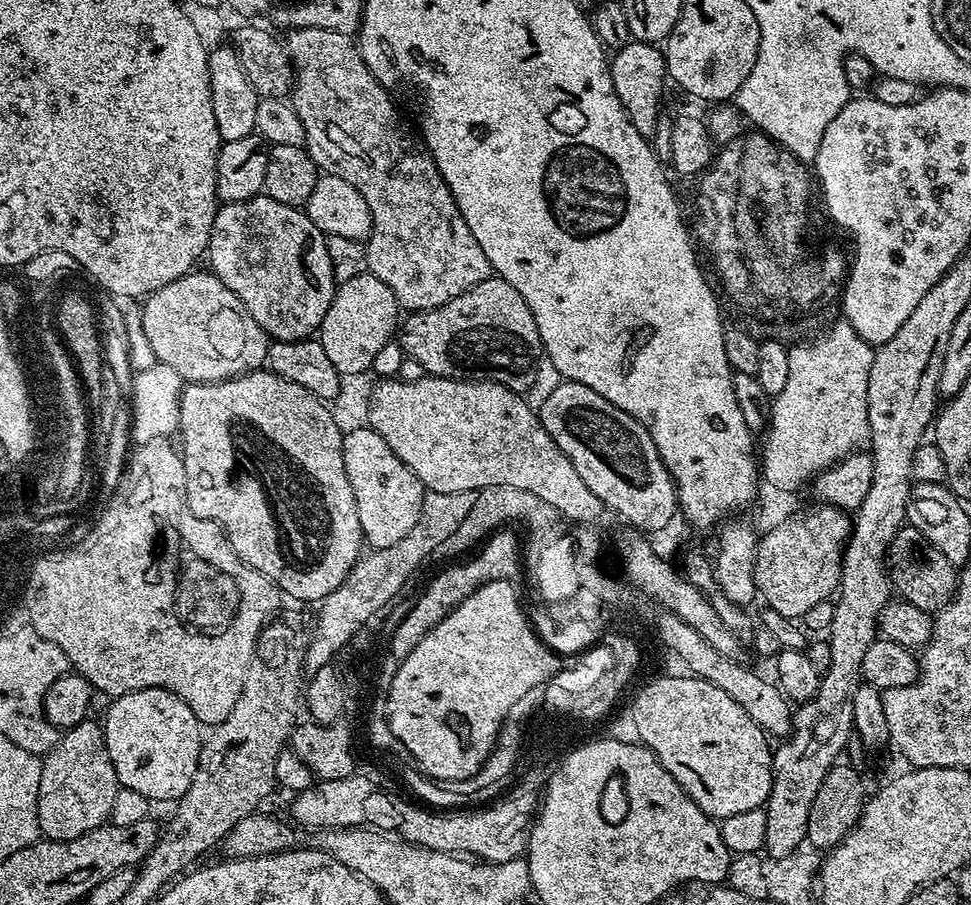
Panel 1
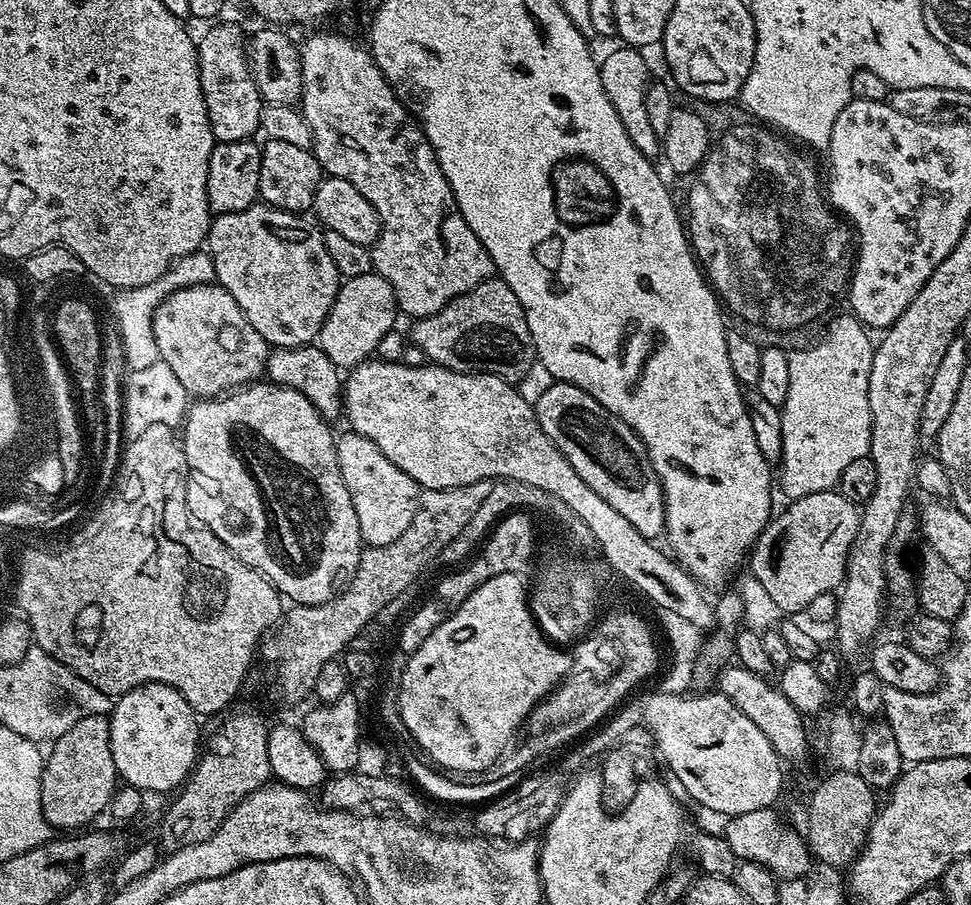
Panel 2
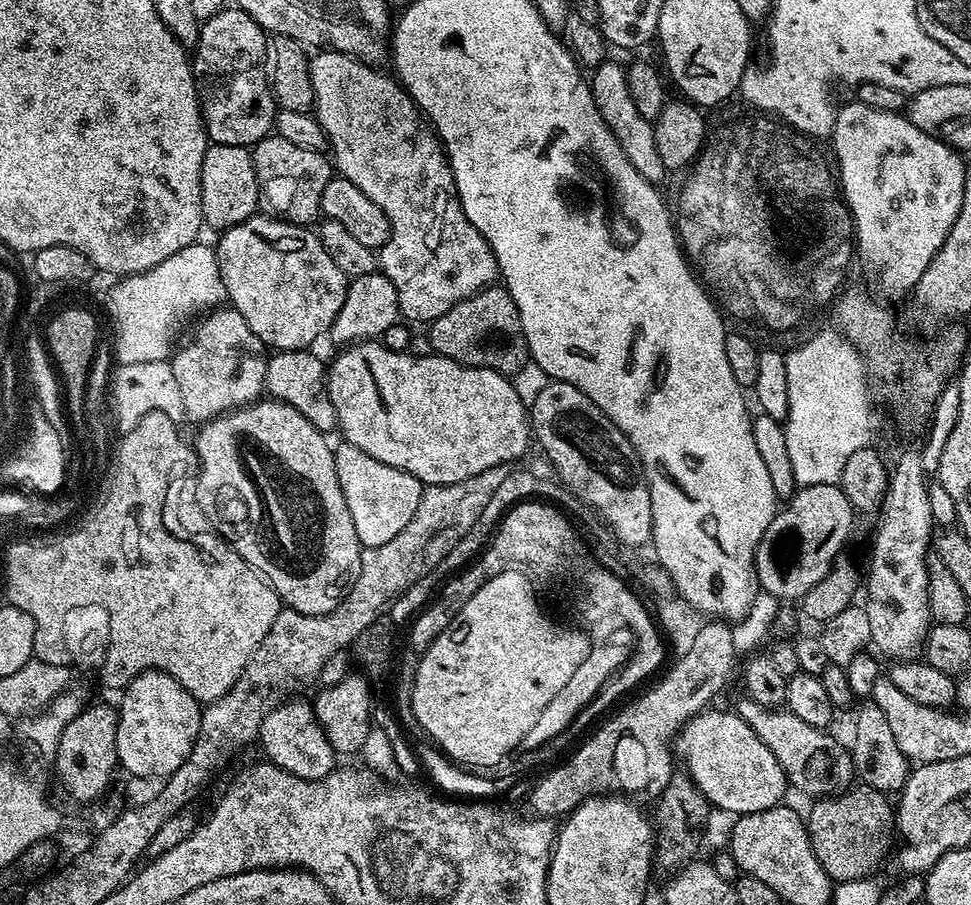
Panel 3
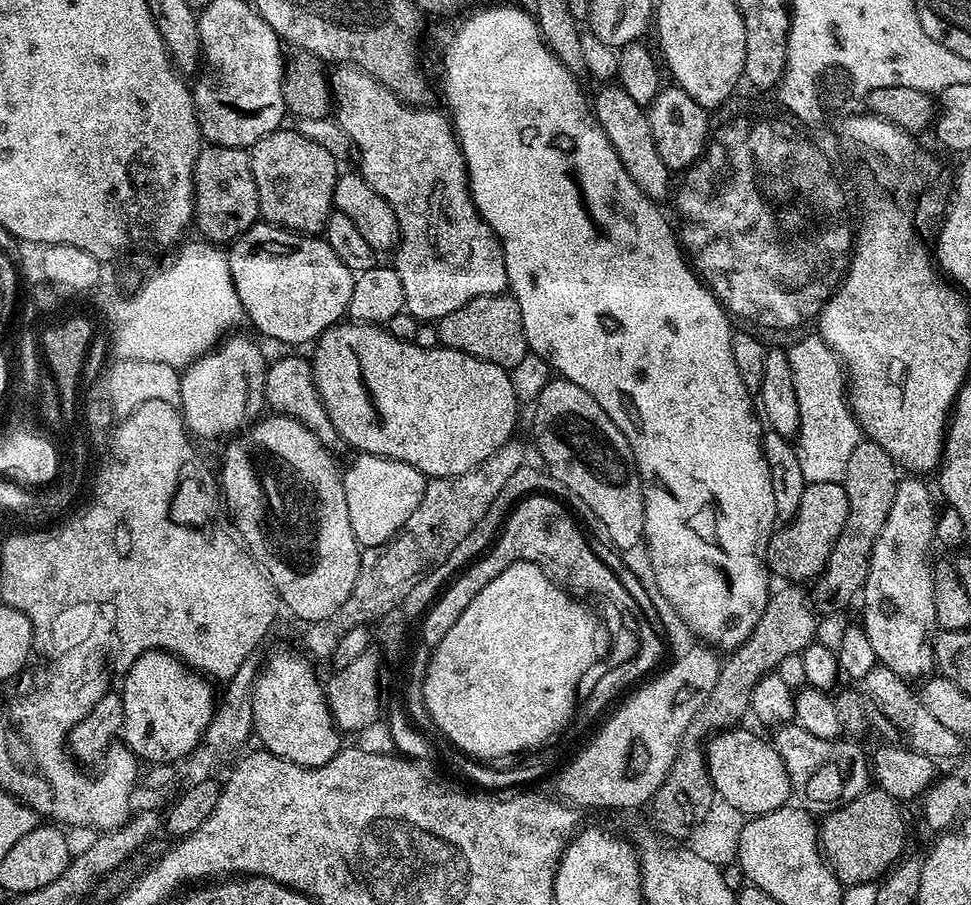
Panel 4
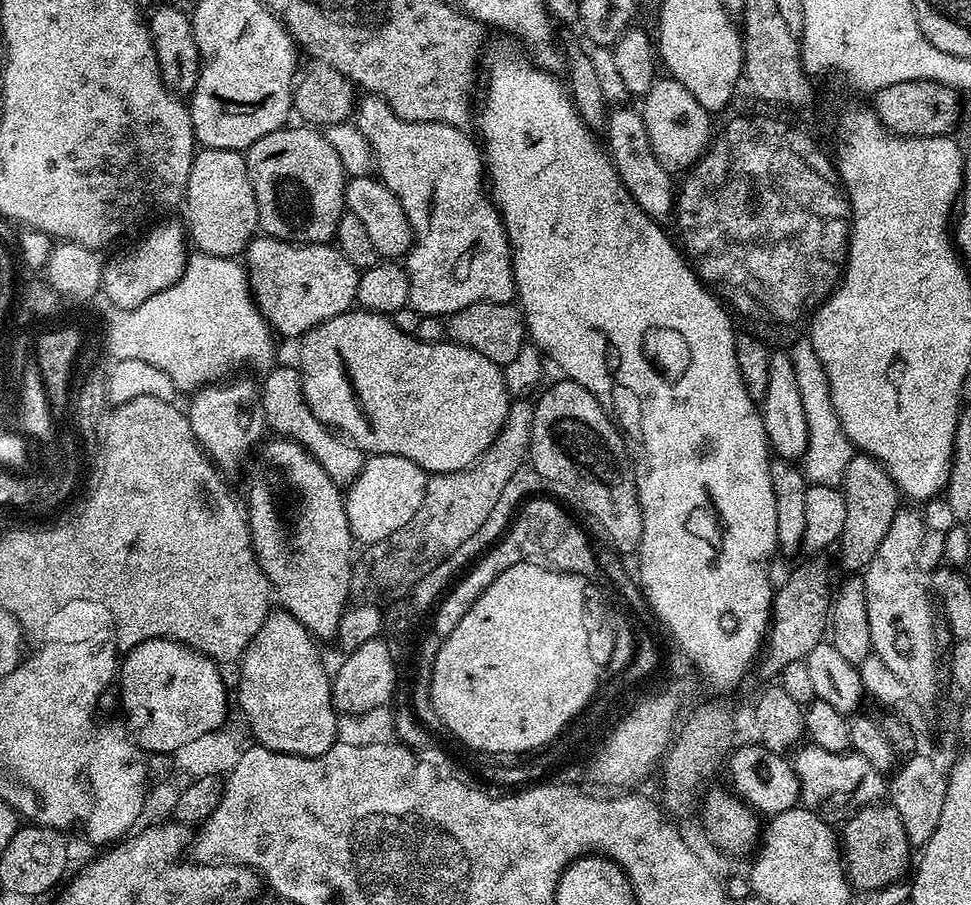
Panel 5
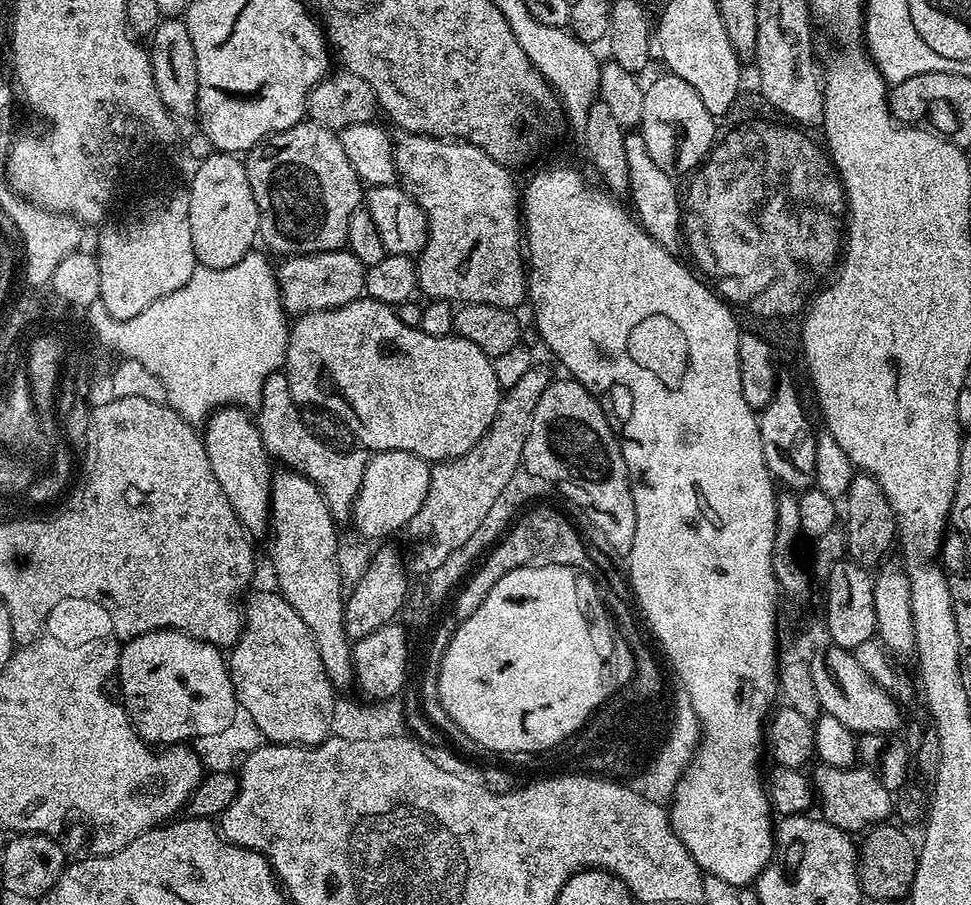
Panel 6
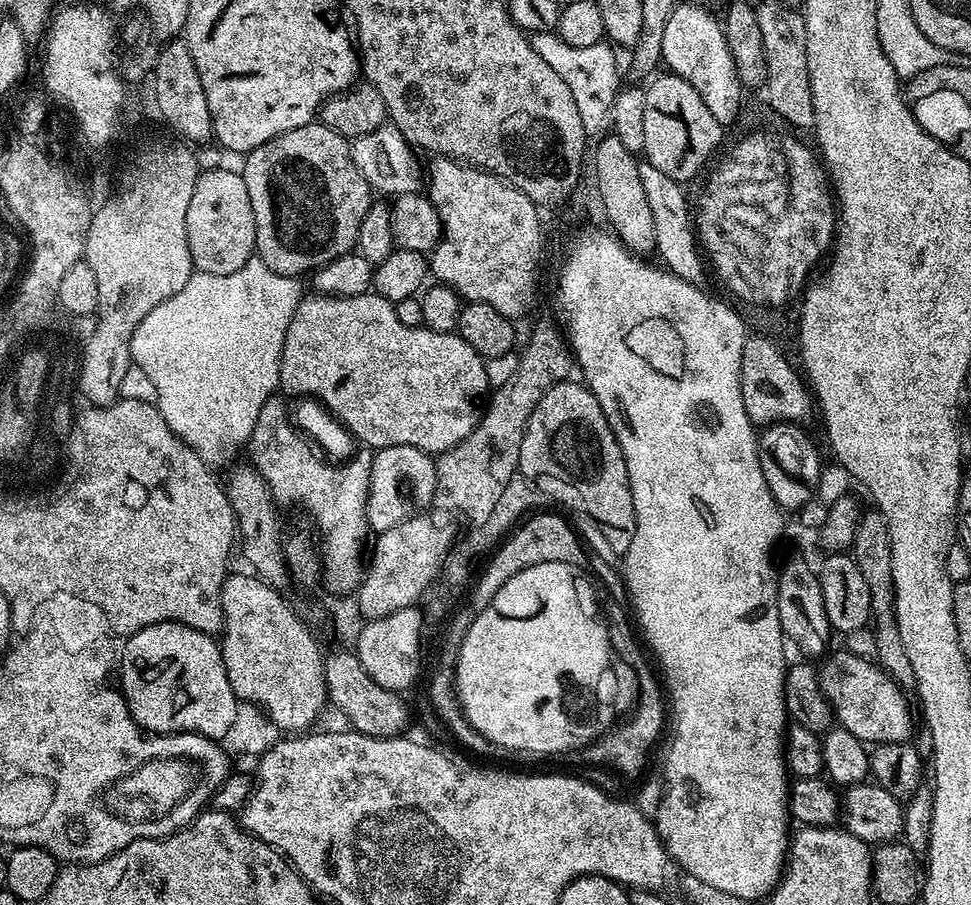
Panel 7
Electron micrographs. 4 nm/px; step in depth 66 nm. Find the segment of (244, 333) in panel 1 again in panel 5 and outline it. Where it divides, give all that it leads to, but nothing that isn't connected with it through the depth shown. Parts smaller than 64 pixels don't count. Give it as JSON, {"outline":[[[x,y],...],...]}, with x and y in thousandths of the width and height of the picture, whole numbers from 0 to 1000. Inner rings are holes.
{"outline":[[[246,415],[211,424],[197,434],[195,442],[198,443],[192,446],[192,459],[203,488],[215,509],[231,524],[241,520],[250,510],[251,504],[252,508],[258,505],[274,482],[267,423],[255,415]],[[243,418],[244,420],[239,420]]]}

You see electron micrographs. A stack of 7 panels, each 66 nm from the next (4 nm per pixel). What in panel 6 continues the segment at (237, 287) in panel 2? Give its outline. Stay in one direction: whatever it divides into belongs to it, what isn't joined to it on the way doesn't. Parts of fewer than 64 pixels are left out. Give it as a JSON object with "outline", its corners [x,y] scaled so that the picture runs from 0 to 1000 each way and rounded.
{"outline":[[[360,277],[329,278],[322,283],[298,283],[289,286],[287,291],[288,329],[292,334],[292,344],[298,347],[340,343],[356,338],[376,326],[377,297]]]}

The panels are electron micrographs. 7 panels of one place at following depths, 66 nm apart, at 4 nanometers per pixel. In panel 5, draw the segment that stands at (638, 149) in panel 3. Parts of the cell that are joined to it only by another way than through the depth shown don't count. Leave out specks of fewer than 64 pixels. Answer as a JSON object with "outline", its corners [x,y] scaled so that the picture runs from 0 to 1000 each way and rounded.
{"outline":[[[634,117],[626,125],[624,147],[624,166],[630,175],[630,181],[639,194],[639,200],[645,206],[645,210],[661,228],[661,232],[670,243],[684,245],[694,234],[694,203],[693,196],[678,179],[674,166],[669,161],[669,148],[665,148],[665,135],[658,123],[655,124],[646,117]]]}

